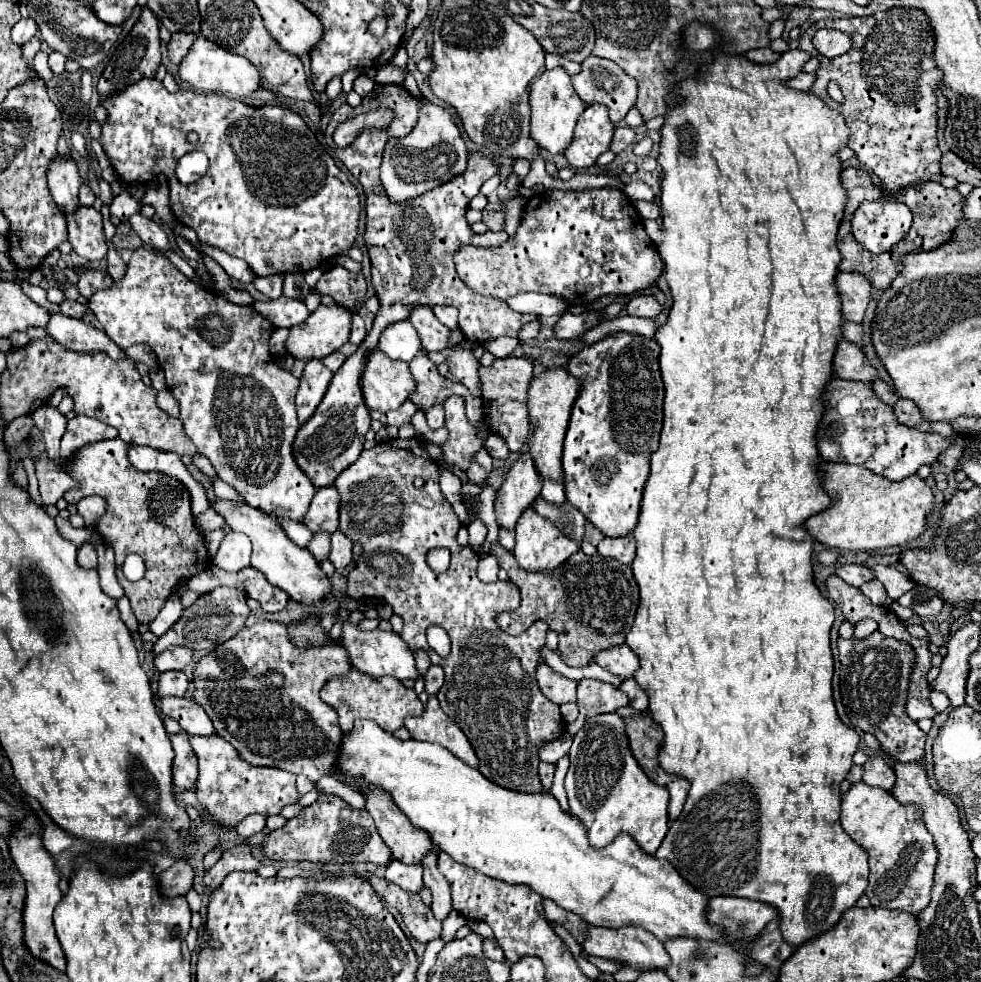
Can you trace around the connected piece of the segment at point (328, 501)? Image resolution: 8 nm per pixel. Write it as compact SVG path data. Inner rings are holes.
M333 487L317 489L303 523L313 533L337 531L337 527L339 527L339 495L337 495L337 489L333 489Z

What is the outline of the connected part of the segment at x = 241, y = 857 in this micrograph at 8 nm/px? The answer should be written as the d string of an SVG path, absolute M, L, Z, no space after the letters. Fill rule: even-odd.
M241 843L241 845L235 845L227 851L223 851L221 859L205 871L203 875L203 883L211 889L217 889L221 885L221 881L233 873L233 871L255 871L261 863L251 855L249 851L249 845Z

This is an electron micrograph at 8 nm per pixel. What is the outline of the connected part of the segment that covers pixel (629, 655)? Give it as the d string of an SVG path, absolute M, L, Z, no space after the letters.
M627 645L601 651L599 655L595 655L595 663L621 679L629 679L639 669L639 657Z

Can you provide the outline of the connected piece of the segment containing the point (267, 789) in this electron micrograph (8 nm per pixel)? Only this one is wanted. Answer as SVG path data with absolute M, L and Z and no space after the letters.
M215 733L207 737L191 737L189 741L199 759L199 779L195 793L217 823L235 827L247 815L279 815L285 805L297 803L299 793L295 789L295 775L277 767L253 767L245 763L235 747Z

